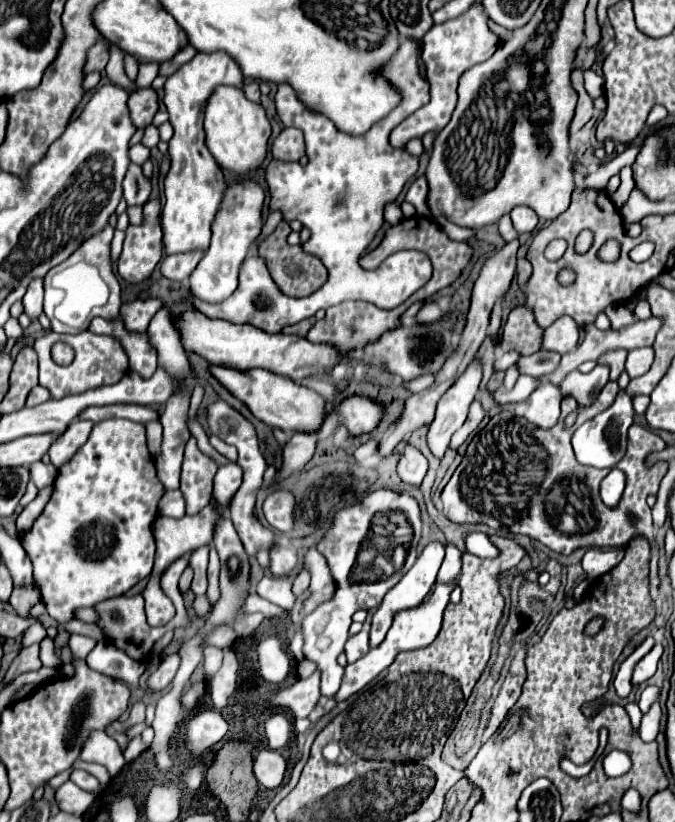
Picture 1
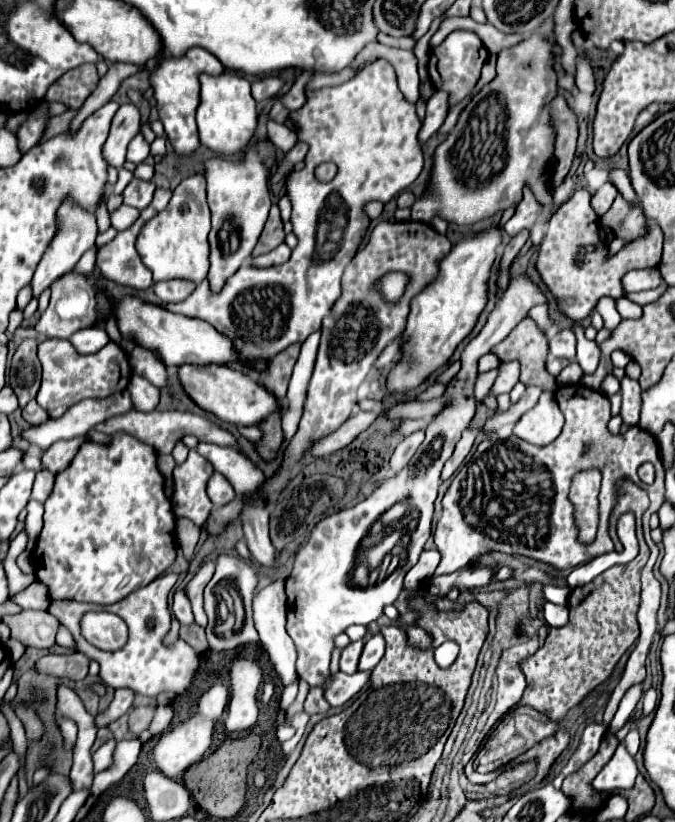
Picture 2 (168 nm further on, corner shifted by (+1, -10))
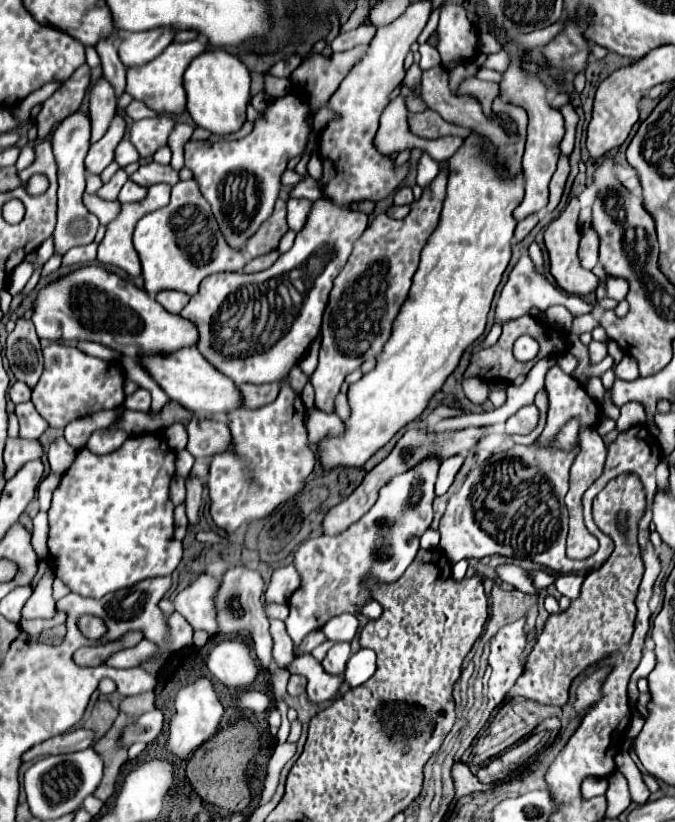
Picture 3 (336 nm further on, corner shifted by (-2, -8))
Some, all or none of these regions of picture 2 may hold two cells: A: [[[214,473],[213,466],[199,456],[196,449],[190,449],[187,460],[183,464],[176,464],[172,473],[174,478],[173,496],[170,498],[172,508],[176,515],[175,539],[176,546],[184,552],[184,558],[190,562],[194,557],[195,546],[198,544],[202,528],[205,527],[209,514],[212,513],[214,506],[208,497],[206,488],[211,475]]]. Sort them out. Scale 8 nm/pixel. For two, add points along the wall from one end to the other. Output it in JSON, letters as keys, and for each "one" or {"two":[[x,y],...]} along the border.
{"A":{"two":[[177,519],[185,517],[203,527]]}}

